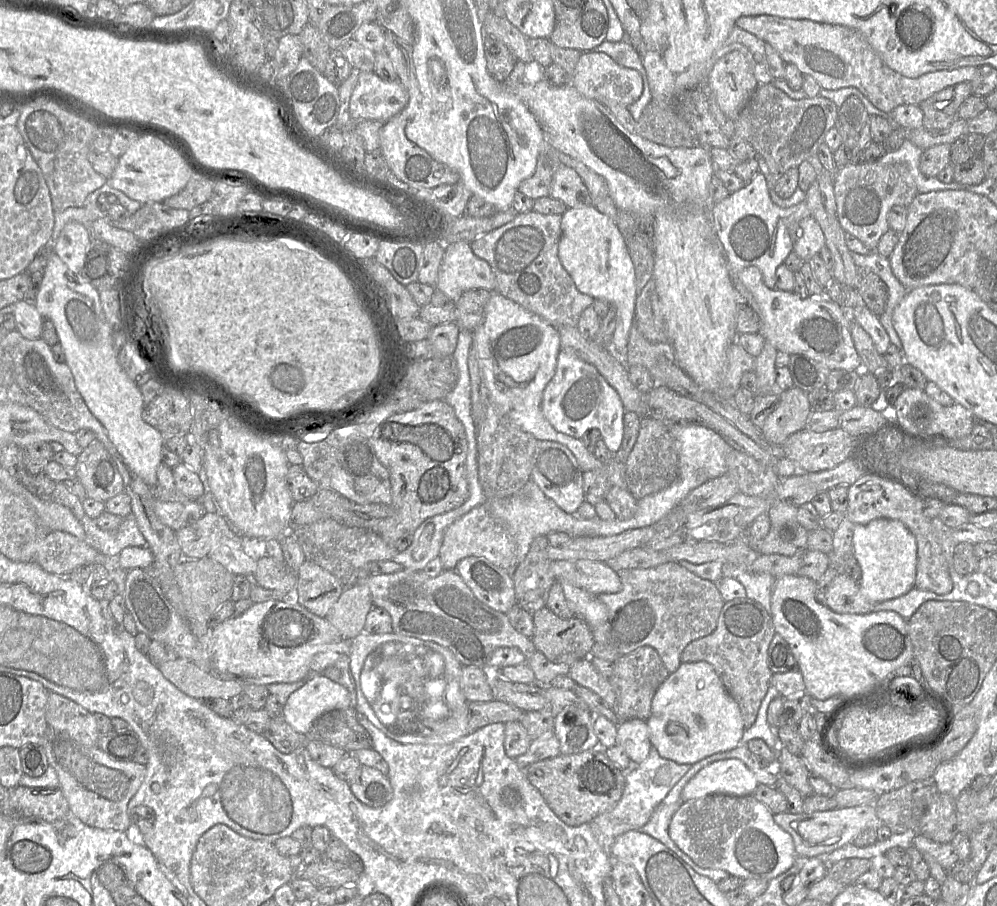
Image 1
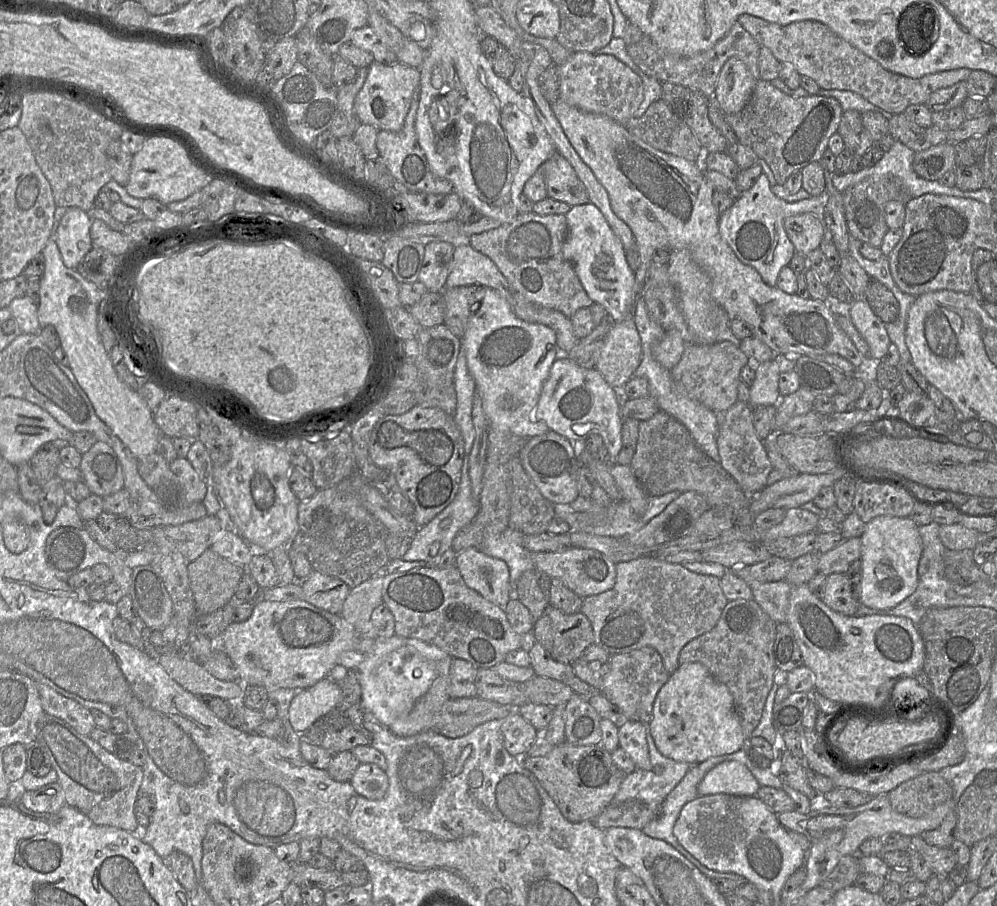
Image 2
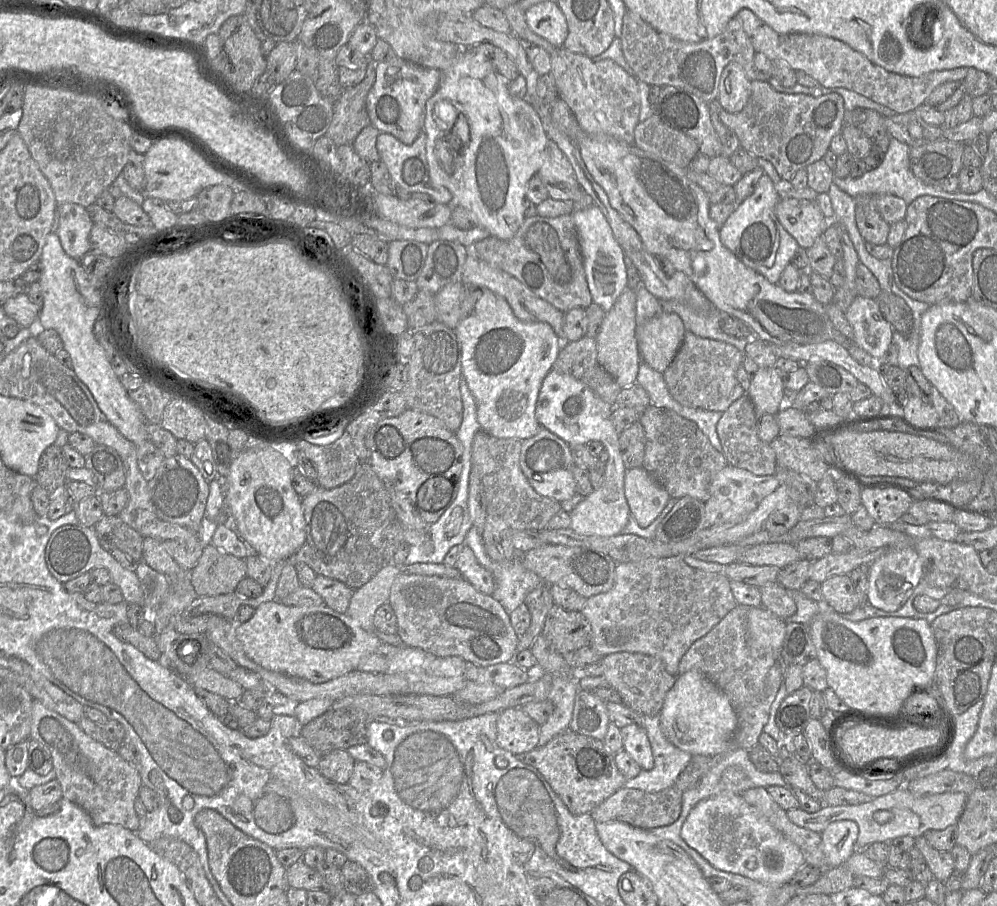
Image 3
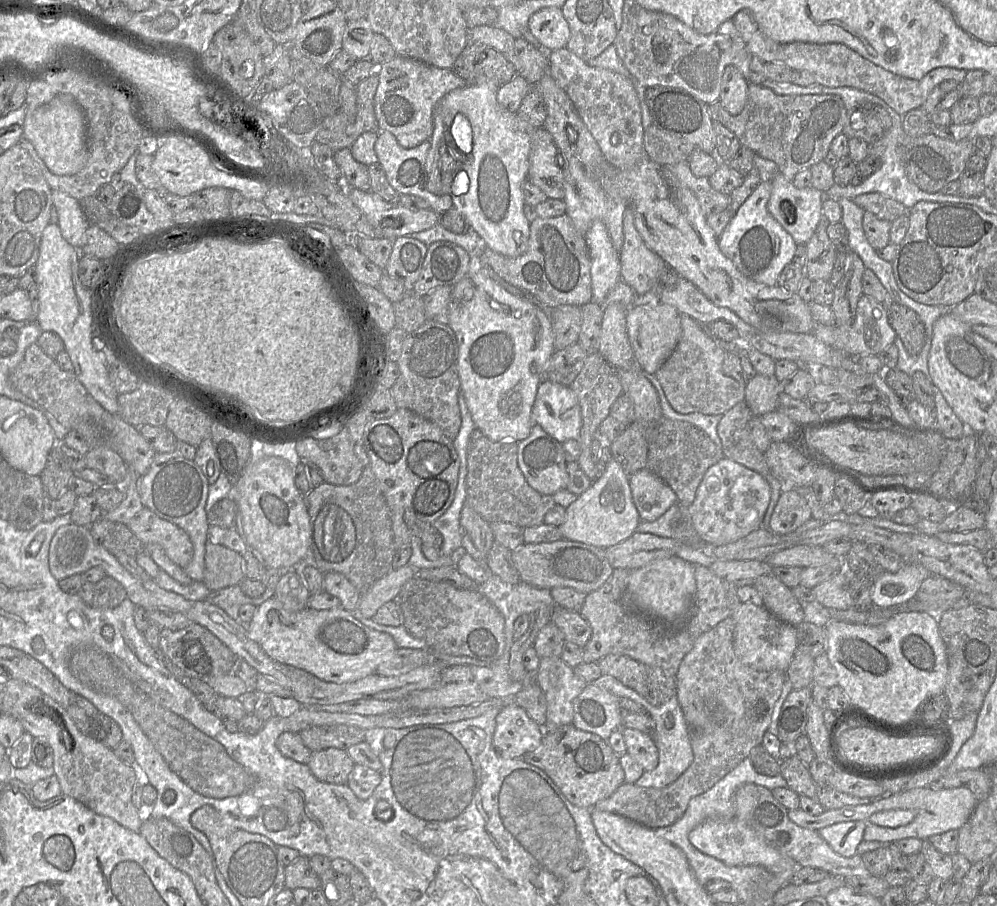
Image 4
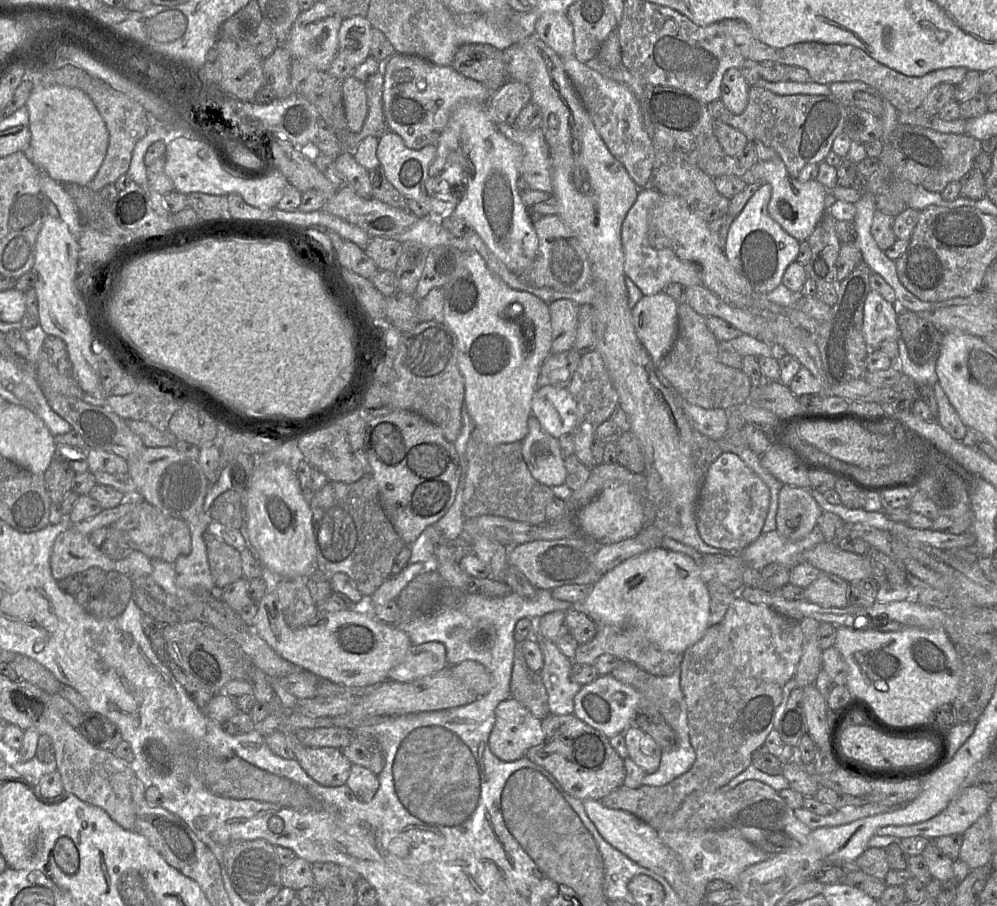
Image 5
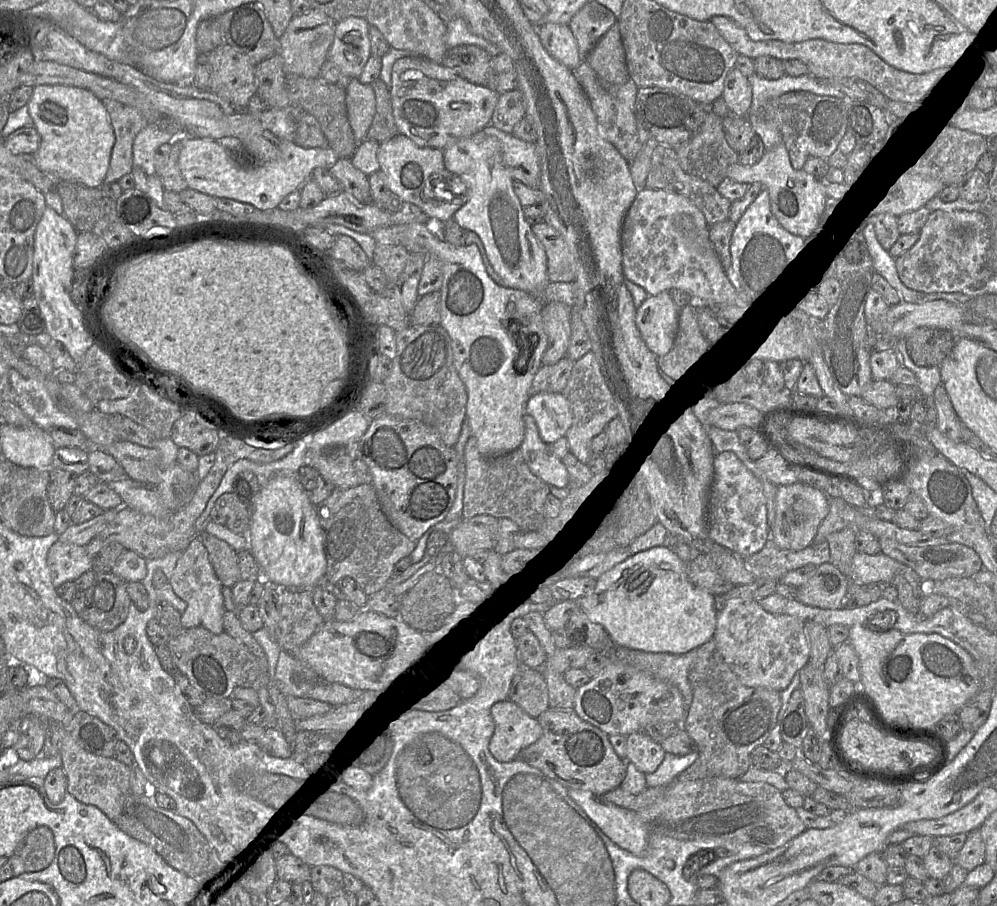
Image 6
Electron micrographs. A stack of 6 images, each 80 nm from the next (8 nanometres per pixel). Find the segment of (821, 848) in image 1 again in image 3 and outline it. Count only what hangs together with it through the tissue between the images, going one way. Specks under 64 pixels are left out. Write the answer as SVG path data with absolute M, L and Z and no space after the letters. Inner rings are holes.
M899 787L895 791L873 798L870 802L859 805L823 806L819 811L808 813L800 808L787 810L787 816L797 826L822 833L833 822L851 820L858 825L858 846L870 845L875 842L889 843L892 839L902 836L917 838L930 830L944 830L957 821L967 800L962 792L945 792L931 795L914 795L906 787ZM879 810L889 810L894 816L884 824L874 820L873 814Z

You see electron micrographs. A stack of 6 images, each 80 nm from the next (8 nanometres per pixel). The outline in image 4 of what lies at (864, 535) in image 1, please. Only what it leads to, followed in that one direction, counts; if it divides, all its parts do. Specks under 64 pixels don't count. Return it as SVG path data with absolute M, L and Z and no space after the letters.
M906 563L897 572L881 572L871 589L873 606L880 609L899 607L915 597L929 573L921 566Z

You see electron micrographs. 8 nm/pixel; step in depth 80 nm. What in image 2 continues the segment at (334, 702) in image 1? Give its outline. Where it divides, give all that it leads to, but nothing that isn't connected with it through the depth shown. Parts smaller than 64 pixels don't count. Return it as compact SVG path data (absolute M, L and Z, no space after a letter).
M328 677L297 691L287 712L293 730L303 733L341 701L341 693L340 686Z

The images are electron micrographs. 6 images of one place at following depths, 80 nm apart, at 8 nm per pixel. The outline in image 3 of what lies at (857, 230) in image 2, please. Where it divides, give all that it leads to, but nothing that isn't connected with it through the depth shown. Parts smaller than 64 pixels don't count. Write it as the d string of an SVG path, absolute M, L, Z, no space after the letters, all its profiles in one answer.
M865 195L855 198L856 224L866 242L874 245L884 245L887 242L890 225L876 209L872 196Z

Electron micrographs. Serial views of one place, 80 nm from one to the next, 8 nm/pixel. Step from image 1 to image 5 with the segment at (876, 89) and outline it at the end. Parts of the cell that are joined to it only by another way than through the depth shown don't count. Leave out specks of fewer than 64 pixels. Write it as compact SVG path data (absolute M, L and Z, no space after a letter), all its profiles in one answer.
M728 19L717 23L725 25L745 59L758 63L774 61L785 66L804 68L808 71L811 80L819 84L864 82L877 89L899 112L911 112L920 108L935 86L941 83L957 85L968 71L963 67L949 67L929 72L921 77L906 76L879 63L866 52L852 45L800 42L786 47L774 47L756 39L749 26L742 20Z

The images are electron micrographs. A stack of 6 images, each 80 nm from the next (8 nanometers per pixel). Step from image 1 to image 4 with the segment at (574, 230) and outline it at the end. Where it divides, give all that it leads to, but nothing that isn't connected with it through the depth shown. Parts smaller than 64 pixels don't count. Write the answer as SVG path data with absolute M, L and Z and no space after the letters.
M601 220L591 224L584 239L591 262L591 301L603 304L611 290L621 281L620 252L614 248Z

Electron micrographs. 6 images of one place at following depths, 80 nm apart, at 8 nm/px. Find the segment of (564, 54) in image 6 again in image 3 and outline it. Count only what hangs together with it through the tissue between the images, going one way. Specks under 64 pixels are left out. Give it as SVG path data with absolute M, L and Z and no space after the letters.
M545 1L531 6L525 11L525 20L536 35L556 48L563 46L568 35L568 25L556 2Z

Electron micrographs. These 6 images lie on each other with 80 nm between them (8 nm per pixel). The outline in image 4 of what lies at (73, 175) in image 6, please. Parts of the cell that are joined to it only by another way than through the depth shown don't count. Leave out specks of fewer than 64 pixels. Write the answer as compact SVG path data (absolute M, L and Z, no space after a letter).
M58 95L37 108L27 108L23 138L33 145L47 168L55 175L76 174L87 162L86 117L71 95Z

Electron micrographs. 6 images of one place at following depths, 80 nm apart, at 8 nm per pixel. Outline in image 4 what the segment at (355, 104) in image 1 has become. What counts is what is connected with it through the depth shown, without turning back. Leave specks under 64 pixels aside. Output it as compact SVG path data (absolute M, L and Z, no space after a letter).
M399 55L379 65L377 74L379 84L374 103L379 129L391 132L399 144L408 149L431 138L435 105L447 93L467 83L453 69L434 67L420 60Z

